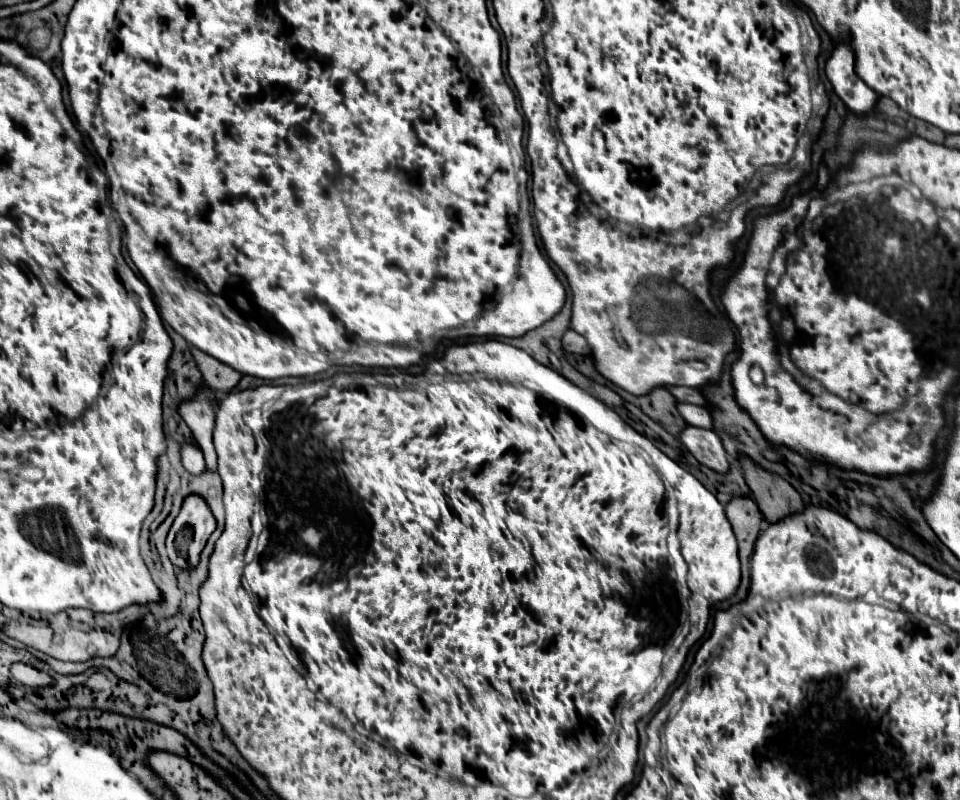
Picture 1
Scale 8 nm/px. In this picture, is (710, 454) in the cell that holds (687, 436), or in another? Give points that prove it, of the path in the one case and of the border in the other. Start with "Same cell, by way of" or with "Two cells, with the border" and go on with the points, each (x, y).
Same cell, by way of (702, 453)

